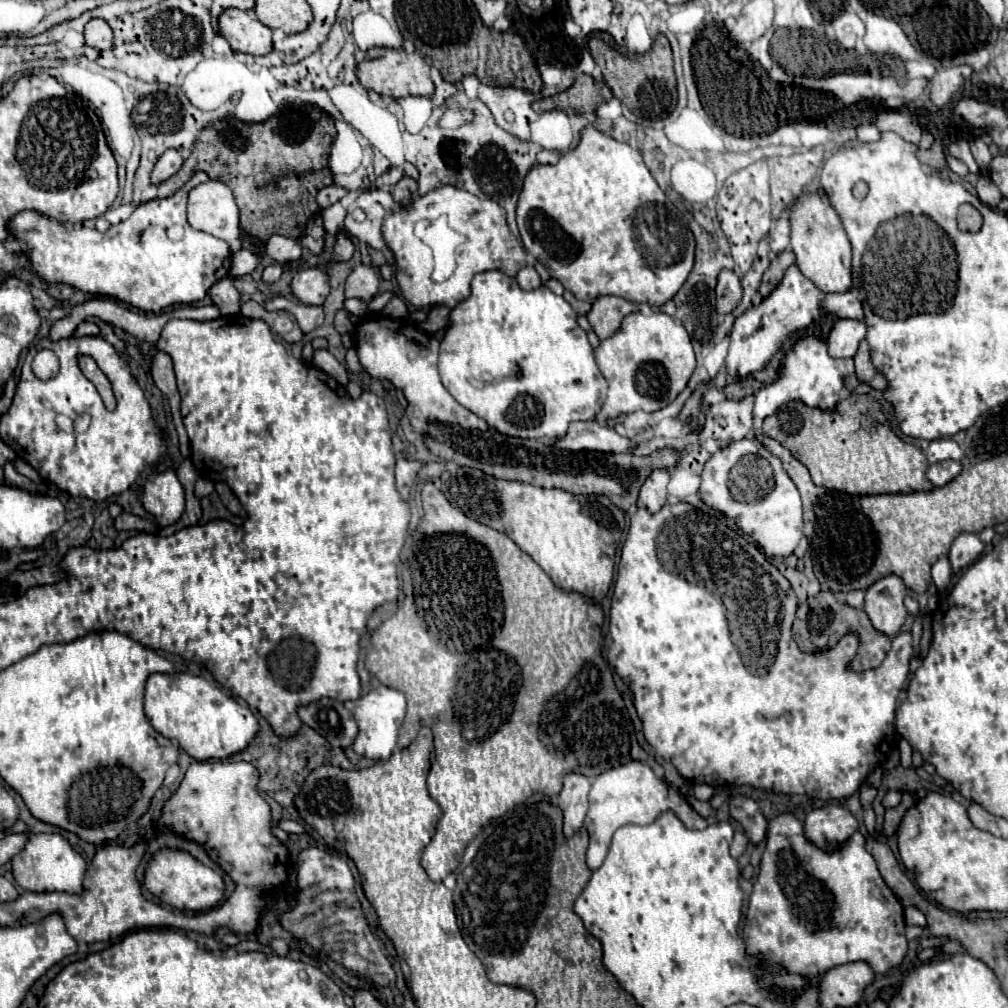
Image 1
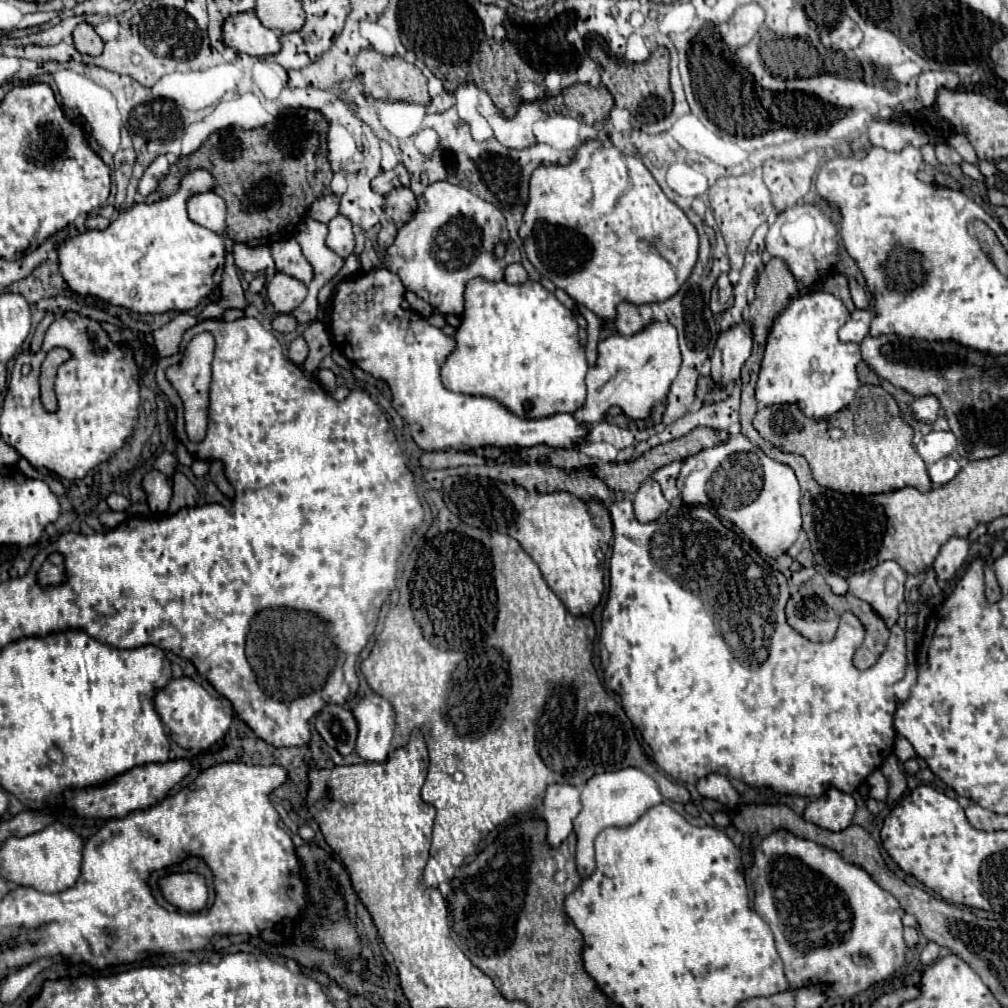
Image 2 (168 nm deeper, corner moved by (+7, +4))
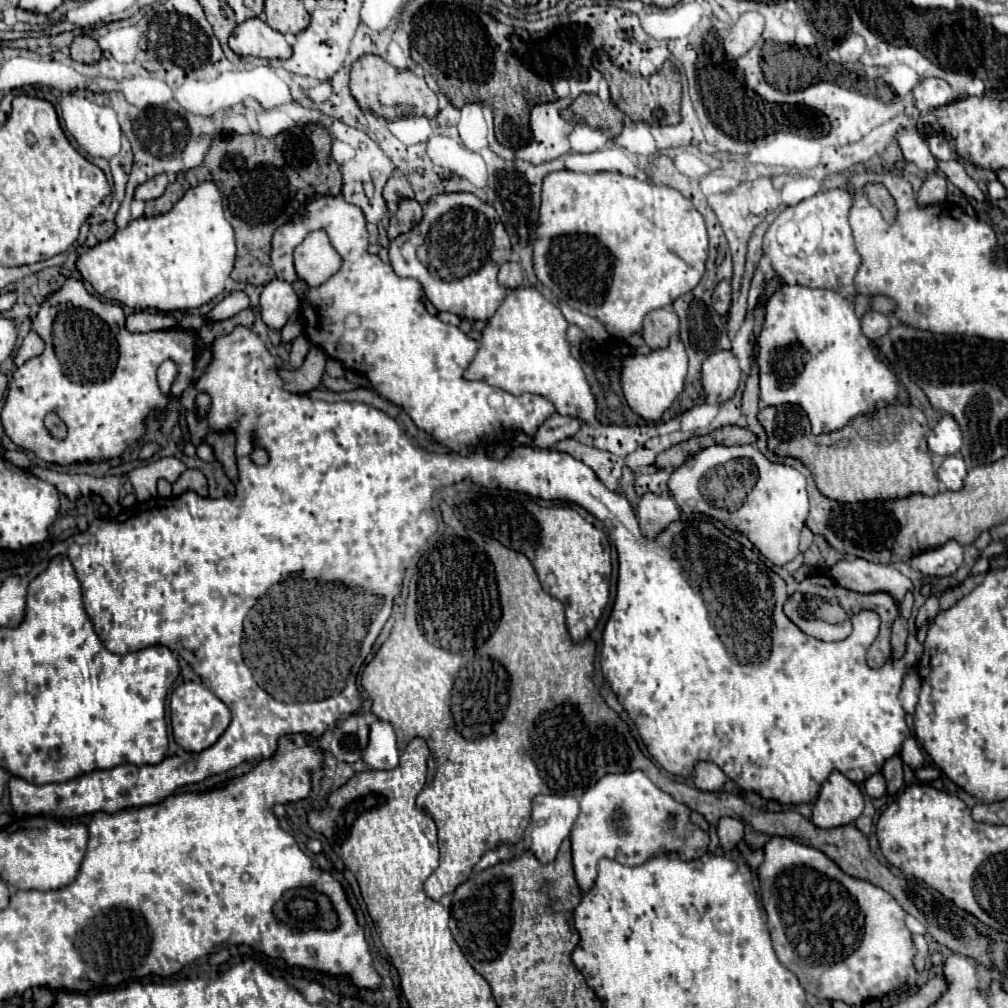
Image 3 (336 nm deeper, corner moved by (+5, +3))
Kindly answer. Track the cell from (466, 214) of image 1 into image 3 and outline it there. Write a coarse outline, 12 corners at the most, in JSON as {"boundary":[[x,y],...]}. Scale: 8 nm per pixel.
{"boundary":[[433,196],[393,238],[437,310],[489,320],[511,242],[491,204]]}

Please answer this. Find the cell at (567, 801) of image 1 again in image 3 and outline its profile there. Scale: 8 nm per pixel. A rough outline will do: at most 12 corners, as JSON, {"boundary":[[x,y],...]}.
{"boundary":[[539,794],[531,808],[531,846],[553,862],[579,816],[573,796]]}

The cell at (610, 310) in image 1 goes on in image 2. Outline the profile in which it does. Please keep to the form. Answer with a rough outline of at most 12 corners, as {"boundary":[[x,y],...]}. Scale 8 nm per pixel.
{"boundary":[[617,305],[613,323],[621,335],[635,335],[651,321],[649,305]]}

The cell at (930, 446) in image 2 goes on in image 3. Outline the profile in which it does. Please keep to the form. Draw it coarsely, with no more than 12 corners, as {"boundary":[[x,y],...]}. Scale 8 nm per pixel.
{"boundary":[[945,414],[927,438],[935,454],[957,454],[963,436]]}

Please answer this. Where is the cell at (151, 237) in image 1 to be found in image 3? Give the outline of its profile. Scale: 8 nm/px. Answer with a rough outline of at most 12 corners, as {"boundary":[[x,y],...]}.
{"boundary":[[213,182],[77,260],[133,310],[223,294],[235,236]]}

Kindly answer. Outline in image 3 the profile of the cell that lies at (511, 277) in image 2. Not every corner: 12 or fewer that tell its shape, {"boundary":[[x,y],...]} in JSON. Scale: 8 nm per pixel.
{"boundary":[[509,260],[501,266],[497,280],[503,288],[519,288],[523,270]]}

